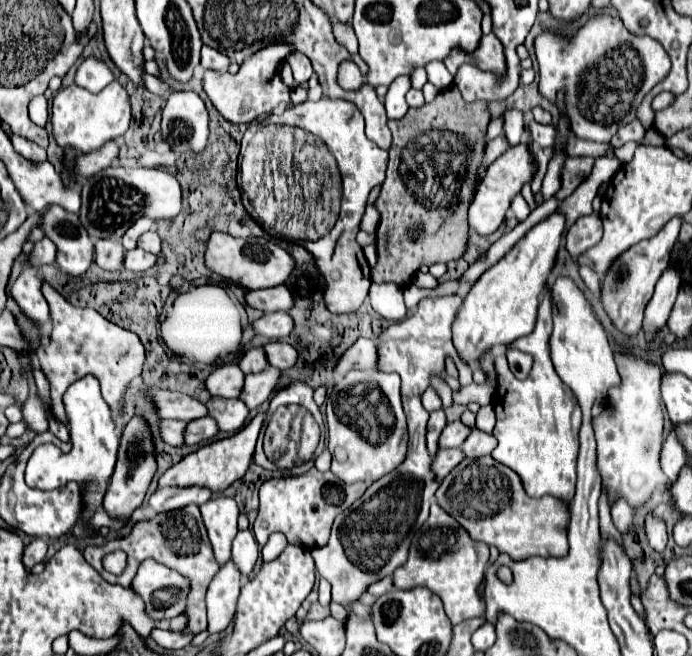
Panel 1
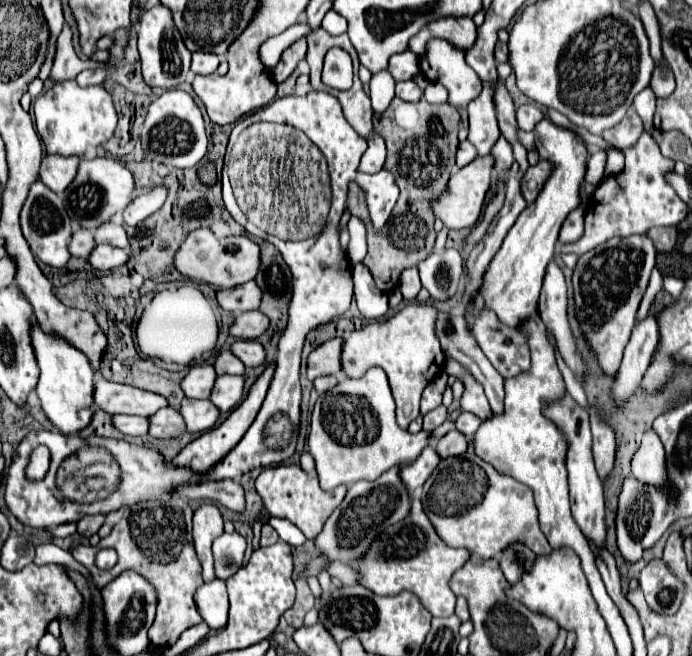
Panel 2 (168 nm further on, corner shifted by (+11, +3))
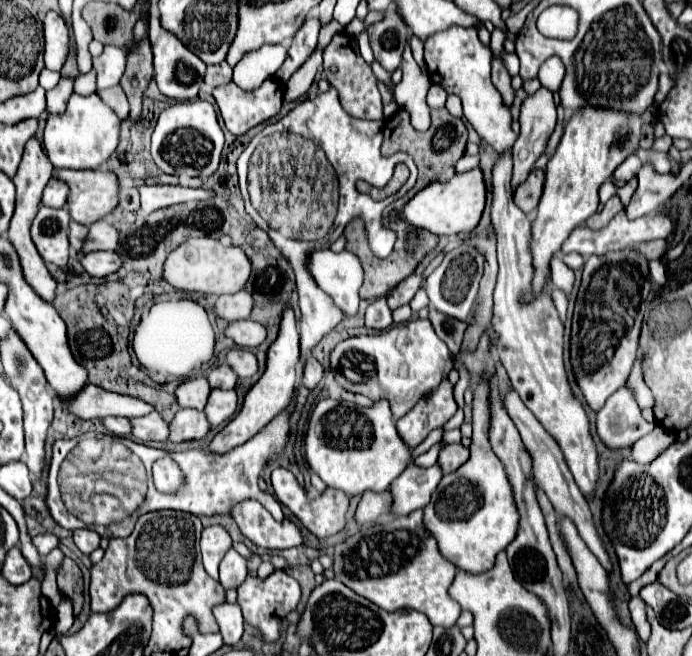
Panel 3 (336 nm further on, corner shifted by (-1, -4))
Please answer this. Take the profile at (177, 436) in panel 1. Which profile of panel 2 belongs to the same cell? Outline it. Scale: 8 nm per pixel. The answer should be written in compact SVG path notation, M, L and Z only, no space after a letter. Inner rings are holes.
M114 414L112 422L114 422L114 428L126 436L146 436L148 432L148 418L142 418L142 416Z

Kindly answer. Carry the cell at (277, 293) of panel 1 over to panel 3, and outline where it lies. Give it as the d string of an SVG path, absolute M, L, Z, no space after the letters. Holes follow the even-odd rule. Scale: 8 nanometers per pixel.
M238 291L234 295L220 295L214 303L214 309L218 311L218 315L230 323L248 319L248 315L252 313L252 307L254 307L254 297L250 291Z

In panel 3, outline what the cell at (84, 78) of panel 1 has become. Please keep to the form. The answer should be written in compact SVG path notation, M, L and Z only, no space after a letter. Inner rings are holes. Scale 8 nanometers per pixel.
M100 55L94 57L94 69L98 71L98 89L108 89L120 83L120 77L124 75L128 55Z

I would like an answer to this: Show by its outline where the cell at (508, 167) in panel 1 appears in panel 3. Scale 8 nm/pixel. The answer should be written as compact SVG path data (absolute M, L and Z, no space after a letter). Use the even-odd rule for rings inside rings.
M476 167L468 173L454 175L446 183L430 183L428 187L424 187L406 205L402 217L408 223L412 223L416 227L424 227L436 235L468 235L480 223L484 205L486 205L484 175L482 175L482 169Z

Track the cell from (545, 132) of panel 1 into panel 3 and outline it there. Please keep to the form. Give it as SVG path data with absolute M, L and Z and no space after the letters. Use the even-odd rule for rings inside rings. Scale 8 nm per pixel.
M588 107L588 111L580 111L580 115L570 117L564 127L564 135L560 139L558 149L546 165L544 195L540 199L536 219L532 221L530 239L530 253L534 265L532 291L524 293L520 297L520 303L530 303L532 299L544 293L554 253L562 249L562 243L568 239L574 227L586 223L586 219L596 213L600 185L630 153L634 153L634 149L638 147L642 123L652 119L654 107L638 119L632 119L632 115L616 115L614 111L596 111L596 107Z

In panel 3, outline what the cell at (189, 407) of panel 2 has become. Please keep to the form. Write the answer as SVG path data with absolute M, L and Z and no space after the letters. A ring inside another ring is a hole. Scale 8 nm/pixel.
M180 409L176 417L170 421L170 441L182 443L192 439L204 439L212 425L206 419L204 411L196 409Z

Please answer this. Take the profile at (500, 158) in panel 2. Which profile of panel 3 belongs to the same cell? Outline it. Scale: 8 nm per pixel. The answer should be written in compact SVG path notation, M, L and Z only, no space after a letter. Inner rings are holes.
M450 27L450 31L442 31L432 35L424 43L424 60L426 66L434 66L435 72L431 73L434 81L442 83L448 93L456 93L462 99L464 117L476 129L476 133L494 147L496 153L506 153L512 149L514 141L518 139L512 131L512 117L510 111L500 103L500 93L490 81L490 61L492 53L490 47L482 45L478 39L476 29L464 27Z

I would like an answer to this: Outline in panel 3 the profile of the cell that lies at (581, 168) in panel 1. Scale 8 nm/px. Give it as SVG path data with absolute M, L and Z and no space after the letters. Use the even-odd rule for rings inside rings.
M534 169L530 171L528 179L516 189L514 193L514 203L526 213L526 215L534 215L538 201L542 197L544 191L544 169Z

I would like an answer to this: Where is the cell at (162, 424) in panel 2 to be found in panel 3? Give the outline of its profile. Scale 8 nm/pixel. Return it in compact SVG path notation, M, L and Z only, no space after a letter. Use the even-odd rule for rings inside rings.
M152 411L150 415L144 415L140 419L130 419L134 425L134 437L142 443L146 441L168 441L170 429L168 429L168 421L162 419L162 415L158 411Z

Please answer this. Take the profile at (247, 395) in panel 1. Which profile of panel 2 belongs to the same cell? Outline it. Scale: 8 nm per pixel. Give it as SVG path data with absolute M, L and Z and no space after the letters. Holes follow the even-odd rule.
M228 374L218 376L210 400L212 404L216 404L216 408L220 408L222 414L226 414L240 404L242 390L244 390L244 376L228 376Z

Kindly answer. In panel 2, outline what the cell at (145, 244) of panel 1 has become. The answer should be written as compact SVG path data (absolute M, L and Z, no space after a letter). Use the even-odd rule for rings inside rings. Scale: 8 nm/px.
M102 224L100 228L94 230L94 240L96 244L110 244L110 246L118 246L118 248L128 248L128 236L126 230L122 228L122 224Z

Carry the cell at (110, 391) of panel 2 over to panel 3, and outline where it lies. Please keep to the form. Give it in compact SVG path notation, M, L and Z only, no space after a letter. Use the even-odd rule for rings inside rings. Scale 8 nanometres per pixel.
M90 385L90 387L84 387L84 391L80 393L80 399L76 399L76 403L68 407L68 411L72 411L82 419L106 419L106 417L132 419L132 417L148 415L150 411L154 411L154 407L138 397L112 393L98 385Z

